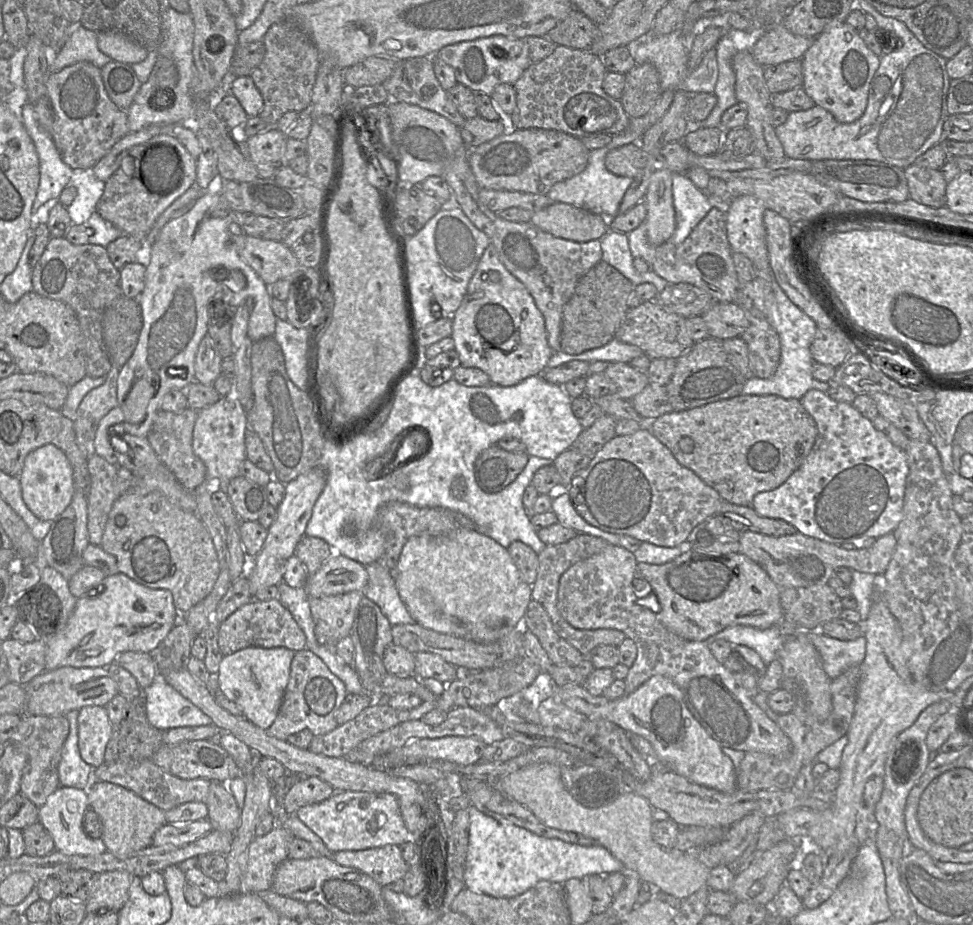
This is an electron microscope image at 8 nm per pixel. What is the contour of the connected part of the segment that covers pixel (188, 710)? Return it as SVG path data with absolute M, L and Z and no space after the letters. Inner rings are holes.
M163 679L142 690L149 723L161 731L211 725L212 719Z

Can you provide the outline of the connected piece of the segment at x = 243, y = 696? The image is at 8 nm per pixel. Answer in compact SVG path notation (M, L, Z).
M247 647L233 654L222 657L218 671L218 690L243 712L243 716L257 727L267 730L275 721L286 690L291 662L295 652L285 647L261 648Z

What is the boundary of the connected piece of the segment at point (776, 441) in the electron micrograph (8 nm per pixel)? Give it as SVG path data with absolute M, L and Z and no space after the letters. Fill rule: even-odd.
M740 394L732 398L718 400L703 406L665 413L651 422L647 422L647 425L643 427L648 427L653 435L666 447L668 447L675 459L682 466L692 470L707 485L715 489L724 502L741 506L751 506L755 495L760 492L774 490L782 485L789 478L789 476L799 468L804 459L810 453L818 433L814 419L803 407L800 400L794 398L783 398L778 395L752 394Z

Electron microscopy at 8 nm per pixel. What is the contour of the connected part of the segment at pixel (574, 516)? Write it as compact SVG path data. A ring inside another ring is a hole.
M558 489L553 493L551 511L559 524L574 529L577 533L585 533L606 540L609 544L619 545L621 535L603 531L586 522L575 510L567 489Z

